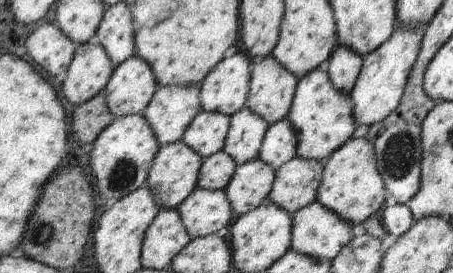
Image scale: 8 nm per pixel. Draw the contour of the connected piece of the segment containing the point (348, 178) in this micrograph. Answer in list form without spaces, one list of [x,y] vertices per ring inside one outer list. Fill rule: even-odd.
[[[350,138],[324,161],[316,201],[352,225],[378,213],[384,203],[385,185],[377,168],[374,146],[364,138]]]

